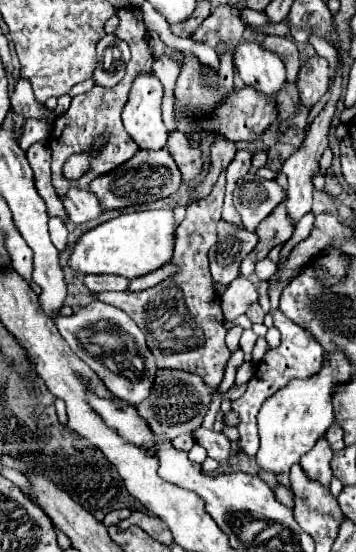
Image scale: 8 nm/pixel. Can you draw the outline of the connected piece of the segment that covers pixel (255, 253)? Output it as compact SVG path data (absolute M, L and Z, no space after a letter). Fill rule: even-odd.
M280 203L280 205L256 227L256 233L258 233L258 245L256 245L256 249L252 249L252 253L242 261L240 273L242 273L244 277L252 275L256 263L258 263L260 259L264 259L276 245L286 243L286 241L292 237L294 227L292 227L292 223L290 223L288 217L286 217L284 203Z

